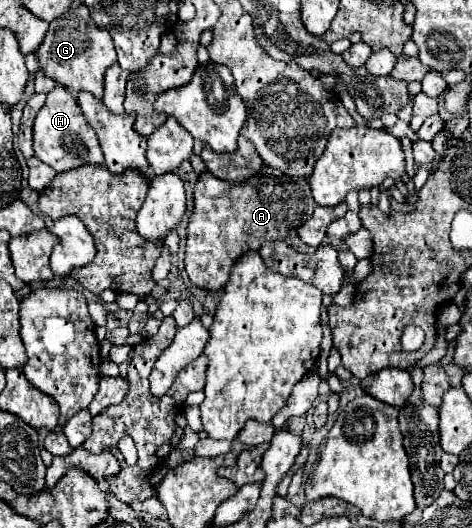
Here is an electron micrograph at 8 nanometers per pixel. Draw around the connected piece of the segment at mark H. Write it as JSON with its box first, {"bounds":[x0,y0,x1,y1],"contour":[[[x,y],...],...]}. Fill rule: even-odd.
{"bounds":[33,86,105,172],"contour":[[[57,86],[47,94],[47,100],[35,118],[33,148],[35,148],[35,156],[41,162],[49,164],[55,172],[67,172],[85,164],[105,166],[105,158],[93,128],[85,122],[85,116],[77,106],[77,98],[63,86]]]}

